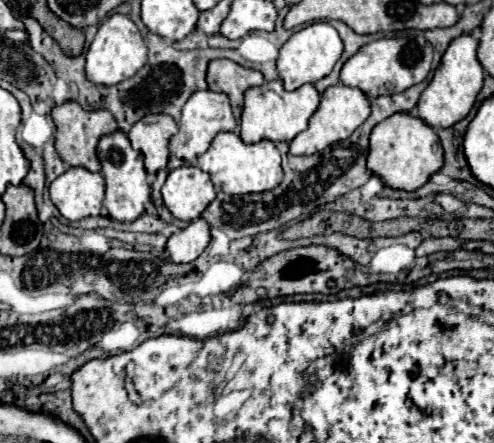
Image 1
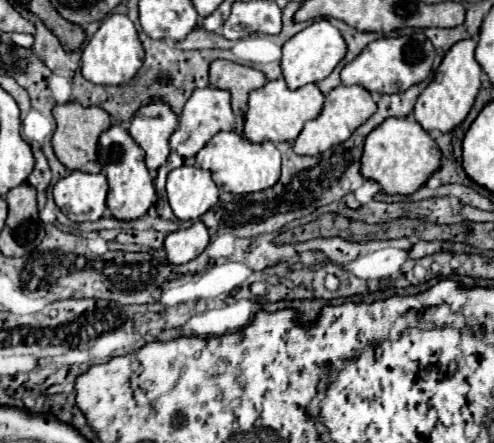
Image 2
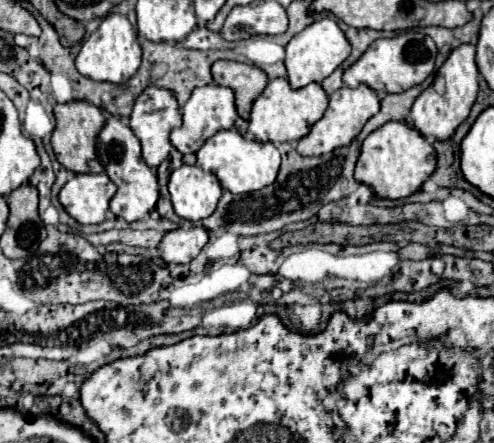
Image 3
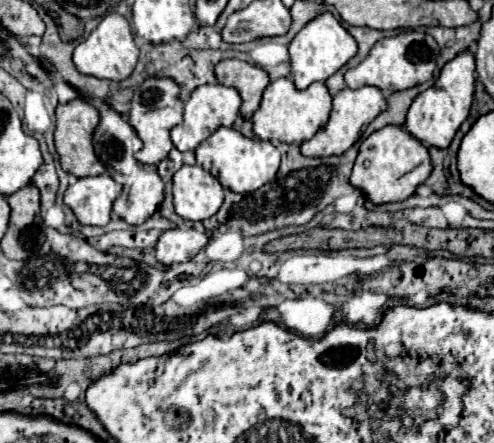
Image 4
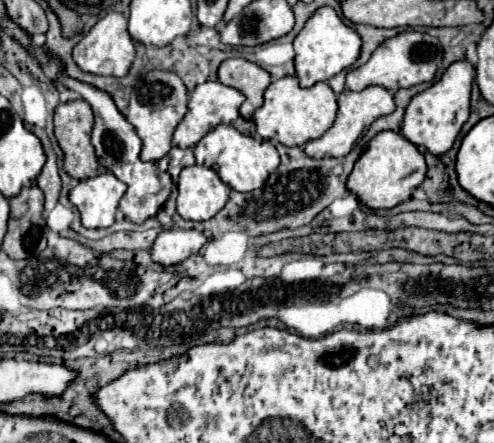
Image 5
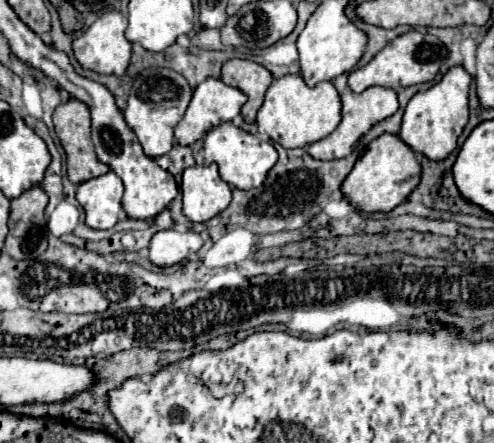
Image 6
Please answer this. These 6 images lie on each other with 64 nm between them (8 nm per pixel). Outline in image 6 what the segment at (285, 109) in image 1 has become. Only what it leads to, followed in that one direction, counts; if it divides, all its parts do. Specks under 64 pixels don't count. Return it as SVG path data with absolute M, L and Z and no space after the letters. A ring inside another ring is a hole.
M300 74L282 76L274 80L266 92L266 100L258 110L256 124L258 132L266 134L272 142L282 144L284 148L302 148L326 138L340 122L342 102L332 86L332 82L320 82L314 88L306 86Z

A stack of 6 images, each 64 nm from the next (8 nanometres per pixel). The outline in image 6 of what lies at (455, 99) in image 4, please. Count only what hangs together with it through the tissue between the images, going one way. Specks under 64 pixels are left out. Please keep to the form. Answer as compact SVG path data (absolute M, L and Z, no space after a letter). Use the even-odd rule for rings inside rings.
M464 66L450 68L444 78L428 88L426 92L418 92L412 96L412 100L406 106L404 118L402 118L402 130L400 138L416 152L424 154L430 160L444 160L458 142L458 136L462 134L466 122L468 122L468 92L470 92L472 76L466 72Z

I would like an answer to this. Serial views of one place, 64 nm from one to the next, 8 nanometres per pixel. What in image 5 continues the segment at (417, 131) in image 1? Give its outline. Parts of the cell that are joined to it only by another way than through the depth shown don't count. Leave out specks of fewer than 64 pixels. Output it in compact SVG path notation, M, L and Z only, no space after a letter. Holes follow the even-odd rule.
M382 130L366 144L366 150L356 160L346 186L360 198L362 204L380 210L380 208L394 208L400 202L406 202L412 196L412 190L424 182L424 176L426 176L426 160L424 154L418 150L418 146L406 140L400 132Z

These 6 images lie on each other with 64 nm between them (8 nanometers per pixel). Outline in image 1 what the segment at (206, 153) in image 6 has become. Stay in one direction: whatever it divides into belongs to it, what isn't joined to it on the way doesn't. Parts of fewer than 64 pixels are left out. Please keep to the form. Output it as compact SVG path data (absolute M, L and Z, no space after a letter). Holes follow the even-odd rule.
M220 132L210 148L198 156L198 168L210 174L214 186L218 186L224 194L250 194L250 192L266 192L272 190L282 180L282 166L280 166L280 152L270 140L262 140L256 144L244 144L238 134L234 132Z

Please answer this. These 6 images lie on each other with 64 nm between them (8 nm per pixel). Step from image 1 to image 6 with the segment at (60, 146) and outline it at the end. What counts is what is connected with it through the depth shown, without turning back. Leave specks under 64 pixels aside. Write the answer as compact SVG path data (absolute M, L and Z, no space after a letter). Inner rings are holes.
M70 98L66 104L60 104L54 110L54 128L56 128L56 136L60 138L62 148L66 150L66 166L68 166L68 178L74 184L86 182L90 178L96 178L100 174L106 174L110 168L106 164L102 164L96 158L96 152L92 148L92 140L90 140L90 112L88 106L80 100Z

